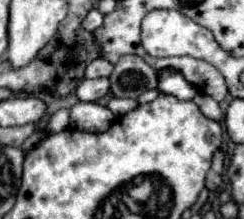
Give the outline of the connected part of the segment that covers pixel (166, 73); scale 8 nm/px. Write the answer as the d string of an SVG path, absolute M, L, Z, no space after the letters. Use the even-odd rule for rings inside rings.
M161 69L159 71L157 91L163 95L173 95L181 101L191 101L197 95L197 89L193 89L193 85L189 85L189 81L175 69Z

